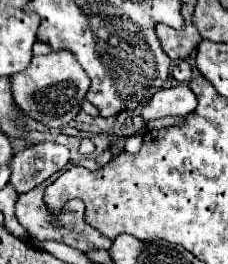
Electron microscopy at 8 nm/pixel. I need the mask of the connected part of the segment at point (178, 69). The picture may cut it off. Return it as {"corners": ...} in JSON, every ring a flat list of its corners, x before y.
{"corners":[[178,62,172,66,172,76,178,80,178,82,190,82,192,80,192,68,188,62]]}

